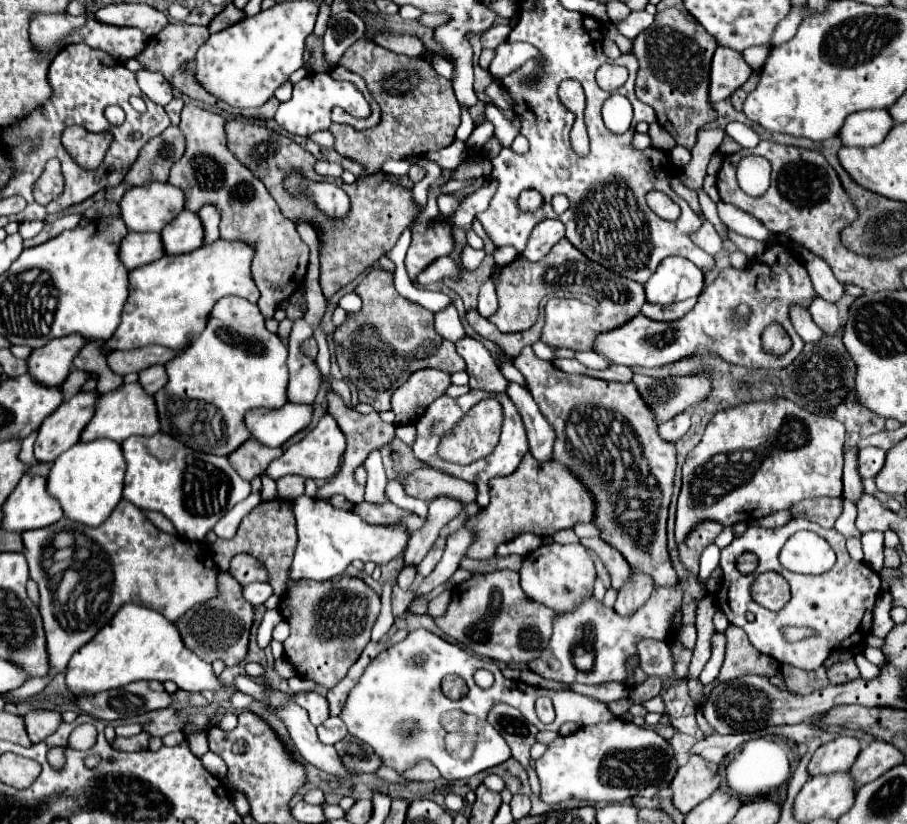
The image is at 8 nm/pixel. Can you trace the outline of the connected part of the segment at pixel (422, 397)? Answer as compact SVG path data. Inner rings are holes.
M420 369L398 387L392 395L392 411L396 413L396 425L414 425L426 407L444 395L450 385L450 375L438 369Z

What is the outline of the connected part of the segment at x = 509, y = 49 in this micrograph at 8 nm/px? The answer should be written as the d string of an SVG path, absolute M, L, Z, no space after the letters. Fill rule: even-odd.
M508 41L498 45L496 57L490 63L490 75L496 81L500 81L502 77L508 77L512 71L520 69L520 65L530 59L528 49L534 49L534 47L530 47L528 43L508 43Z

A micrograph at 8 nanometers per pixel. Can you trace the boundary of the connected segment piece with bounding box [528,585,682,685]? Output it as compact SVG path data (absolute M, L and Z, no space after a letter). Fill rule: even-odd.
M680 585L674 589L664 589L664 587L654 589L648 603L642 609L638 609L632 617L620 617L614 609L604 607L594 597L586 599L576 611L556 617L550 645L542 651L540 659L530 661L528 667L546 679L561 683L596 685L596 683L606 683L606 681L622 681L627 684L628 669L624 665L626 665L626 659L632 653L636 653L636 641L642 637L660 639L660 641L670 637L672 619L674 619L674 613L680 609L680 603L682 603ZM556 629L558 629L558 635L556 635ZM576 647L594 651L594 665L590 671L578 671L574 667L572 657L574 657Z

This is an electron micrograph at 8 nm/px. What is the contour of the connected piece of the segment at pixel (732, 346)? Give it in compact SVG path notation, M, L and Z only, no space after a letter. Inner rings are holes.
M776 243L766 247L766 251L758 259L754 259L748 269L730 267L722 271L718 279L710 283L698 297L696 307L682 319L652 321L644 315L636 315L618 329L598 333L598 339L594 339L594 351L612 361L612 365L616 363L628 367L660 367L688 355L704 355L706 351L718 353L722 359L746 367L786 367L798 357L804 347L804 341L798 337L798 333L794 333L794 327L788 319L788 307L790 303L800 303L808 307L814 295L816 291L800 259L784 245ZM738 303L746 303L752 309L750 317L740 329L734 327L734 311ZM772 323L784 327L784 331L792 339L792 347L784 355L772 355L762 347L762 333Z

